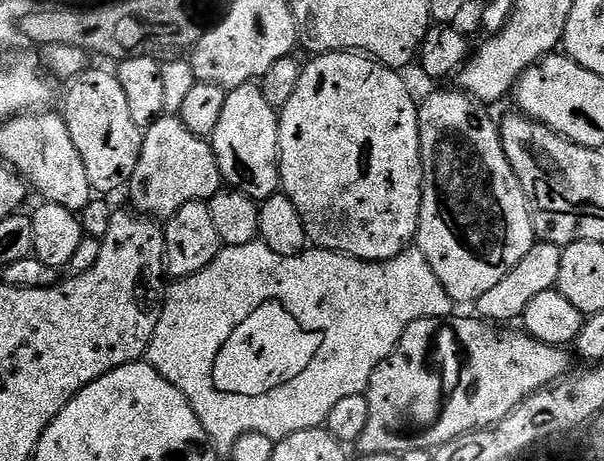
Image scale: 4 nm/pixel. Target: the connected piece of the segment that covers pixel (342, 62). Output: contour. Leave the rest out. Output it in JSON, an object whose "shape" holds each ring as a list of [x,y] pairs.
{"shape":[[[326,52],[303,65],[298,78],[298,90],[294,90],[294,98],[290,98],[290,102],[286,102],[279,113],[280,188],[290,198],[290,202],[298,206],[298,214],[302,214],[302,226],[306,226],[308,239],[315,247],[340,252],[356,260],[389,260],[403,252],[416,239],[424,189],[424,167],[420,161],[420,109],[418,100],[412,97],[407,82],[400,76],[403,75],[397,69],[388,68],[371,56],[358,52]]]}

